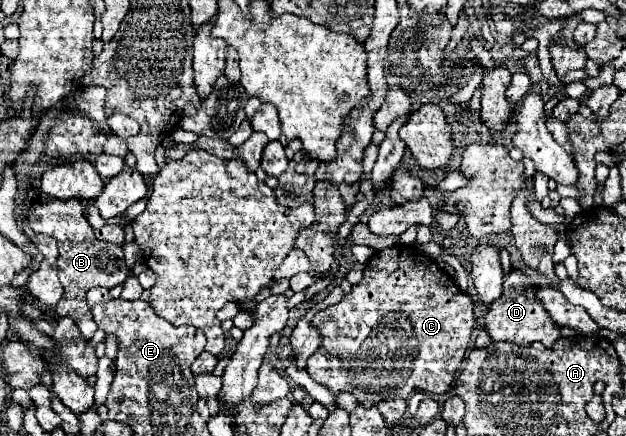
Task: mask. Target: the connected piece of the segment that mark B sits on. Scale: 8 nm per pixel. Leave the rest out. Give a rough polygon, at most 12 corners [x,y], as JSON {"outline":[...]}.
{"outline":[[52,200],[28,216],[58,242],[64,296],[84,338],[98,330],[86,292],[128,278],[122,246],[96,240],[80,200]]}

